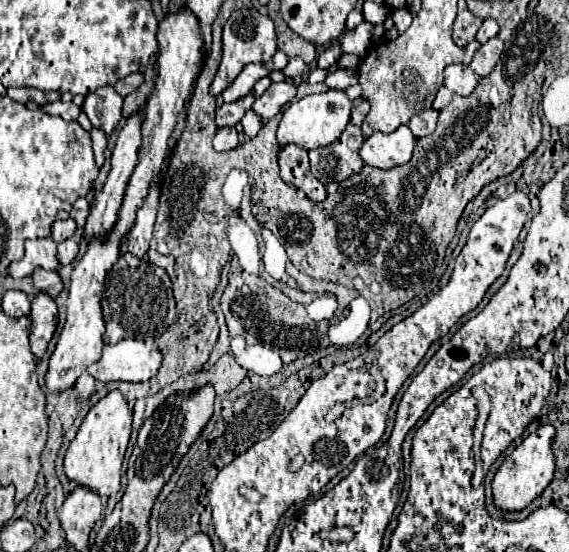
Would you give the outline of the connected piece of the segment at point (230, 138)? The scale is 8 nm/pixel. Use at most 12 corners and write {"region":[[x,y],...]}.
{"region":[[233,126],[219,128],[215,150],[233,150],[239,144]]}

